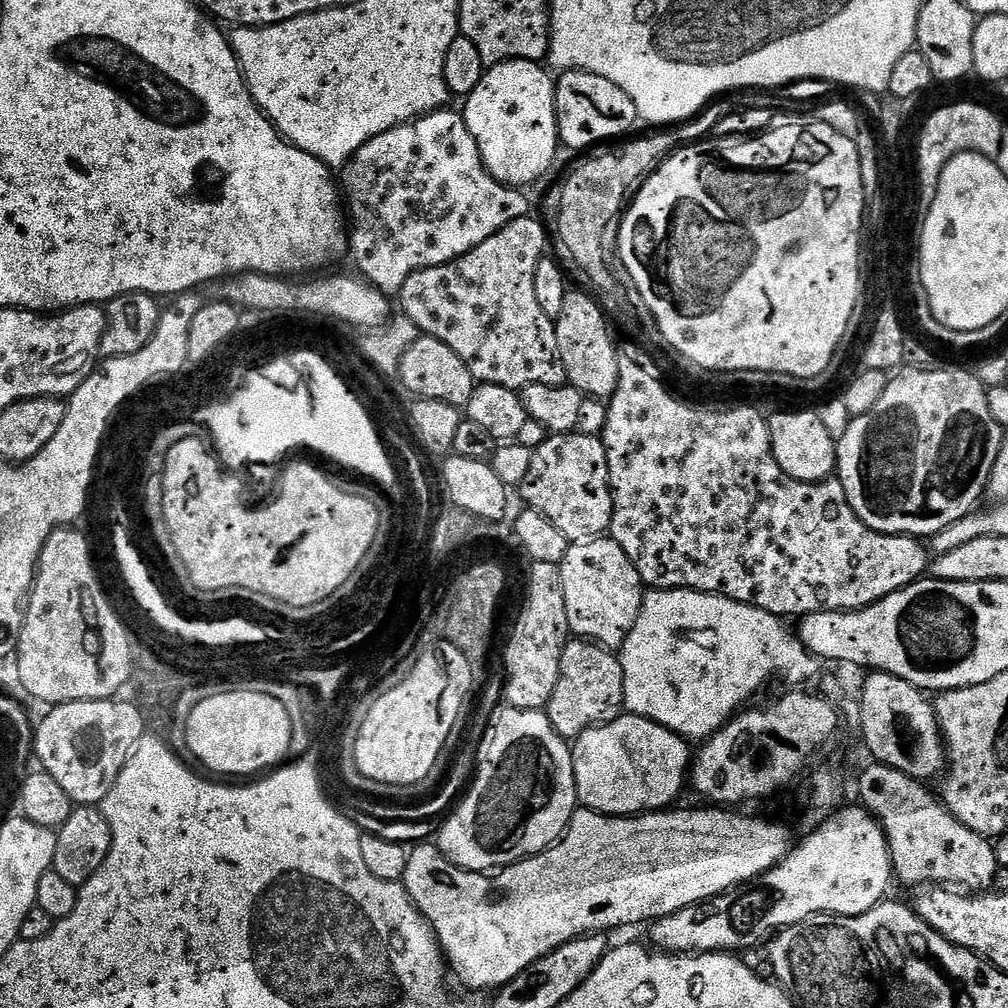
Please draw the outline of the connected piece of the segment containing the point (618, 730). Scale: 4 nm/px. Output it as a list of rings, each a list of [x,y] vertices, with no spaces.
[[[631,714],[622,715],[614,722],[600,724],[597,728],[586,730],[571,745],[572,765],[574,766],[574,778],[576,779],[576,799],[583,807],[589,808],[591,812],[603,812],[606,816],[634,816],[671,809],[677,803],[675,800],[679,798],[684,784],[686,788],[686,781],[689,779],[690,769],[694,763],[693,749],[690,750],[688,748],[691,748],[689,741],[685,740],[683,736],[679,736],[678,733],[671,732],[666,726],[662,726],[650,718],[642,718]]]

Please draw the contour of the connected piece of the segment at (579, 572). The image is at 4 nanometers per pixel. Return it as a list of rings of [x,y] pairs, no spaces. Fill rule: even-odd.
[[[611,538],[572,542],[559,566],[562,594],[566,594],[569,633],[582,640],[591,640],[603,648],[619,650],[634,622],[638,622],[638,610],[642,610],[646,591],[634,562],[626,558],[626,550],[622,550],[622,546]]]

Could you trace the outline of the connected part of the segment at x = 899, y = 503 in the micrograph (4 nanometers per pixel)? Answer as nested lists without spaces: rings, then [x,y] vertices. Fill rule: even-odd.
[[[936,367],[897,371],[889,379],[882,398],[878,398],[878,406],[870,414],[849,419],[846,434],[836,441],[835,475],[846,490],[854,514],[866,526],[887,536],[930,538],[938,530],[946,530],[950,522],[973,515],[980,495],[987,493],[988,479],[1006,438],[1005,428],[994,422],[994,414],[990,414],[988,389],[975,371]]]

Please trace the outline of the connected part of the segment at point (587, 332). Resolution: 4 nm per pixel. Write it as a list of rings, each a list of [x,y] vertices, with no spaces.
[[[570,290],[562,302],[562,314],[558,314],[556,333],[558,334],[558,350],[562,354],[562,366],[564,367],[564,379],[585,397],[607,401],[614,394],[618,386],[618,351],[617,341],[612,341],[613,325],[610,323],[604,311],[600,309],[600,303],[587,291],[576,292]]]

